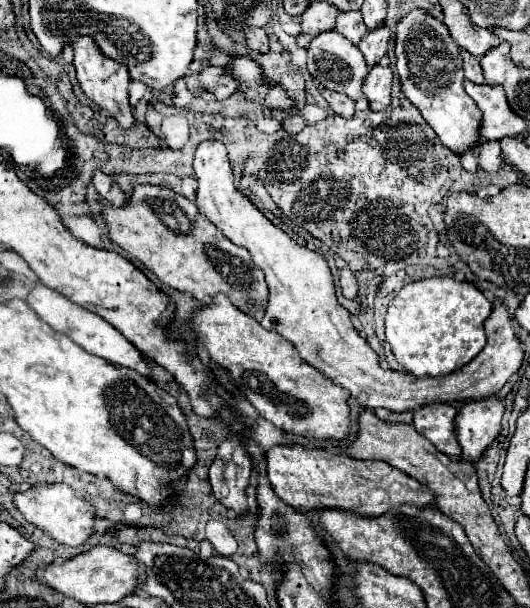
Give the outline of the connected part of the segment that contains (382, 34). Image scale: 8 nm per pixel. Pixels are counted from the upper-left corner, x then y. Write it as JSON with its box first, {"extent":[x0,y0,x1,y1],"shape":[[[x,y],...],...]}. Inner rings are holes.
{"extent":[359,28,389,68],"shape":[[[377,28],[373,32],[367,32],[361,42],[359,42],[359,50],[363,52],[365,60],[367,60],[367,66],[373,68],[375,64],[379,64],[379,60],[387,54],[387,44],[389,44],[389,28]]]}

